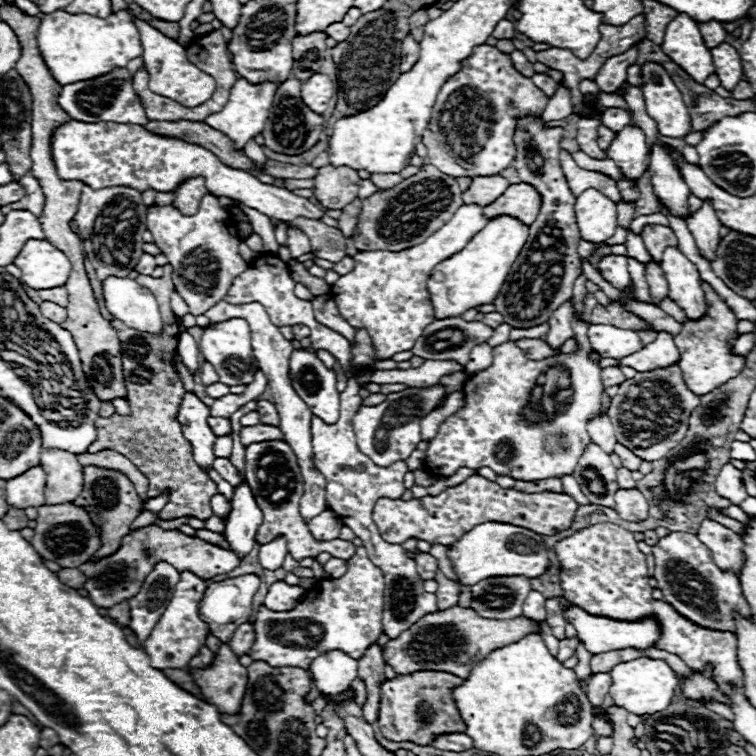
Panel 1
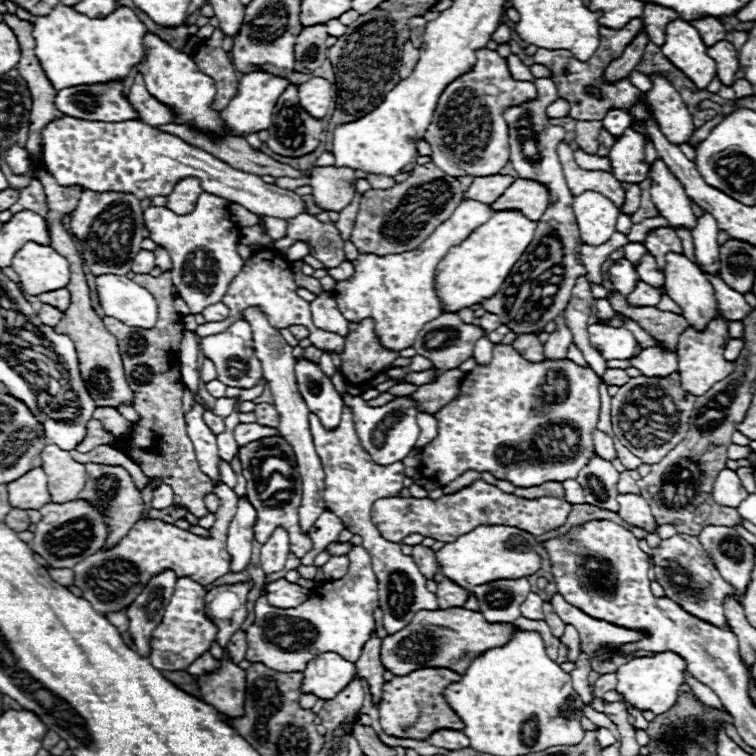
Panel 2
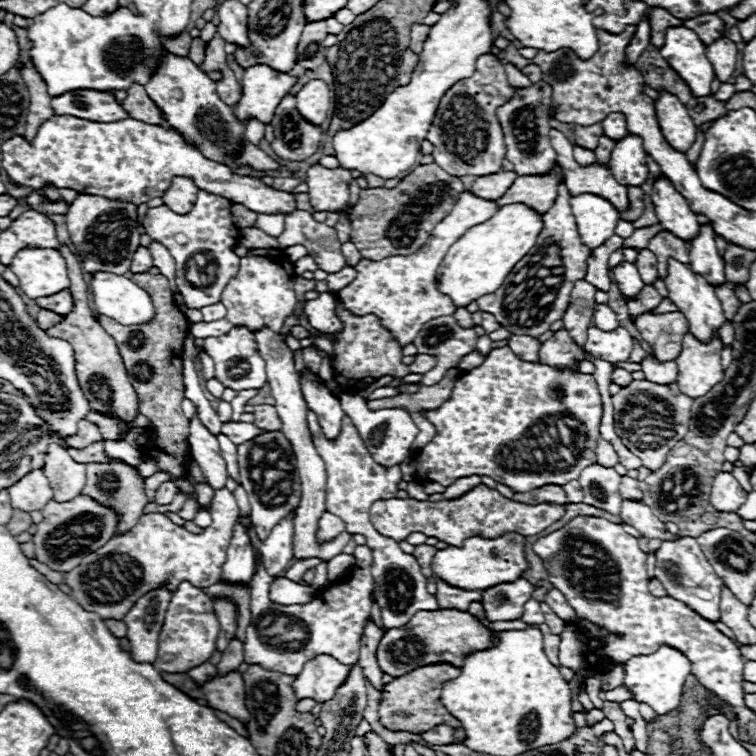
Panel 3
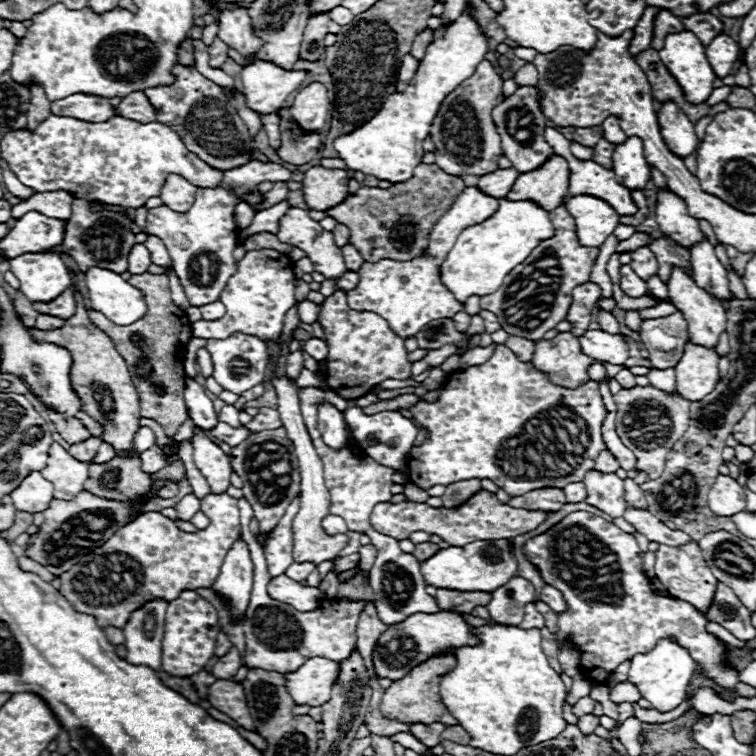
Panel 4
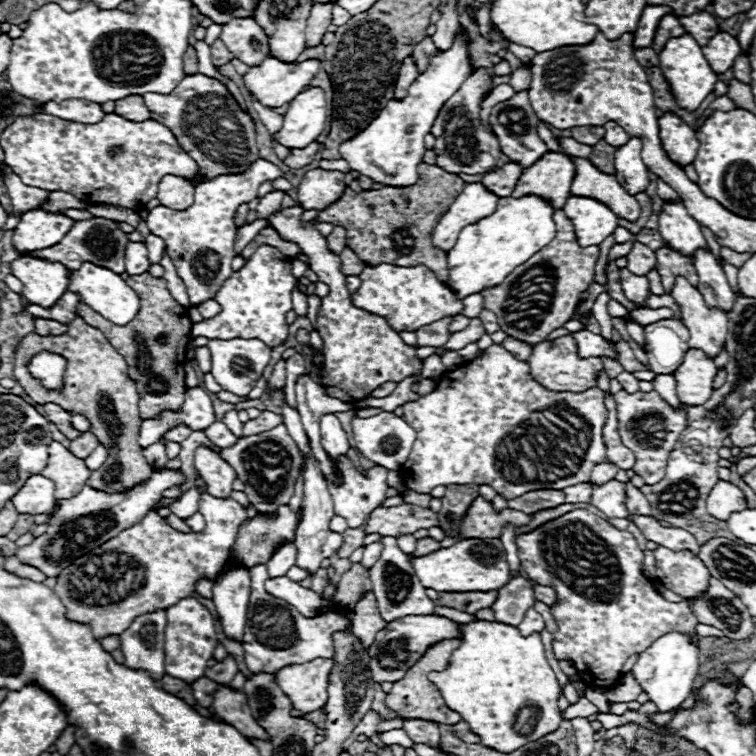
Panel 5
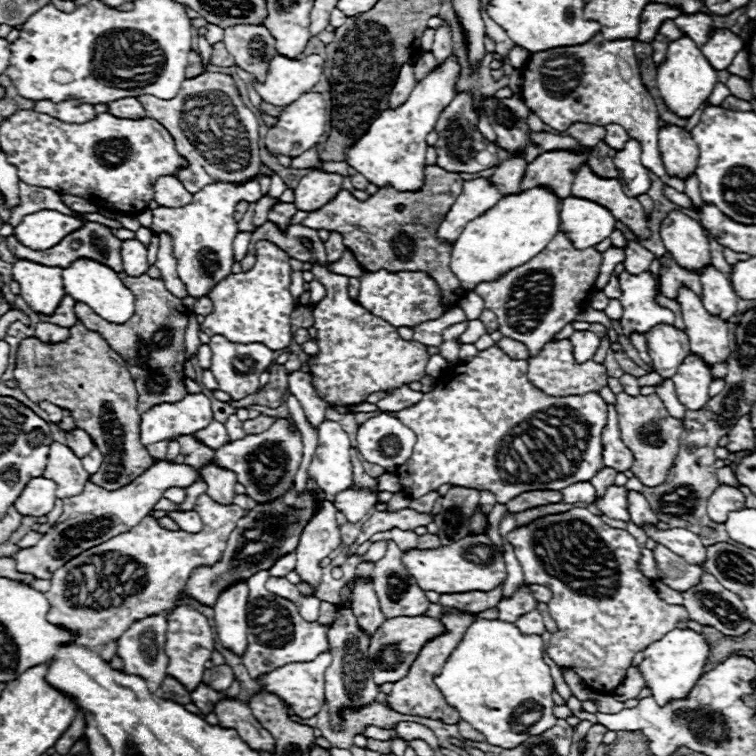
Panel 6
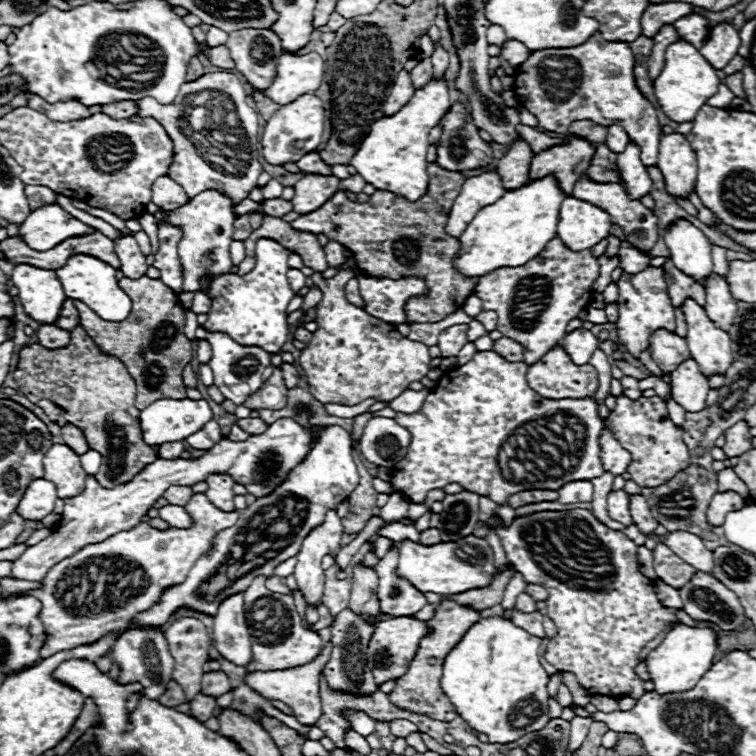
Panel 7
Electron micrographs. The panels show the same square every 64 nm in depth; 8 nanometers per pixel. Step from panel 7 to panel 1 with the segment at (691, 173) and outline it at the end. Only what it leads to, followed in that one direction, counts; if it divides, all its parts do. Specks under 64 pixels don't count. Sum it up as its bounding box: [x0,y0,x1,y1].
[642,62,690,138]

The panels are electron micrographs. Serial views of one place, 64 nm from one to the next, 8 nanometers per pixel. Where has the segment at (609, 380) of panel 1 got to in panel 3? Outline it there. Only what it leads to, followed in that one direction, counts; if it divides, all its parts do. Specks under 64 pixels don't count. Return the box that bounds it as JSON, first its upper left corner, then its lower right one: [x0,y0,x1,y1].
[610,368,632,386]

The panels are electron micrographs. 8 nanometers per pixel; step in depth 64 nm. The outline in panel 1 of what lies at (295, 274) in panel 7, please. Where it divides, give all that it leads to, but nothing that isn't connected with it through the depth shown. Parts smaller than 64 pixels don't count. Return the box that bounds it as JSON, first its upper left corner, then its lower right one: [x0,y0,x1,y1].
[312,296,356,342]

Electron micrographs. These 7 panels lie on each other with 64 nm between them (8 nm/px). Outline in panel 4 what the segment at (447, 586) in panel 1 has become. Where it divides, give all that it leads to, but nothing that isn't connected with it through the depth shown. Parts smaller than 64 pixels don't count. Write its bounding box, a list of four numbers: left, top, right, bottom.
[436,590,490,614]

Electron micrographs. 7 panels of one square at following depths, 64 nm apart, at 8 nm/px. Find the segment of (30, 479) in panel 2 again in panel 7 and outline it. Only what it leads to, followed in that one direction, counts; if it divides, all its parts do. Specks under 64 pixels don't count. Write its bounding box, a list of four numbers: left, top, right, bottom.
[16,478,56,520]

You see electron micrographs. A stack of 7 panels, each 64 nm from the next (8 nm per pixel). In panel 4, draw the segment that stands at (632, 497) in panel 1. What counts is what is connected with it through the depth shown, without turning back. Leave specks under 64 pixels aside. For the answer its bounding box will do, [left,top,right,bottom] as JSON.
[624,508,692,546]

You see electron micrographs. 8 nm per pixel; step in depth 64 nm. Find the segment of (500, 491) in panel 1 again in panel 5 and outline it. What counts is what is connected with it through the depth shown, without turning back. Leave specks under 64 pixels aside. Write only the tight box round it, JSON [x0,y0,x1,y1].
[364,496,532,540]

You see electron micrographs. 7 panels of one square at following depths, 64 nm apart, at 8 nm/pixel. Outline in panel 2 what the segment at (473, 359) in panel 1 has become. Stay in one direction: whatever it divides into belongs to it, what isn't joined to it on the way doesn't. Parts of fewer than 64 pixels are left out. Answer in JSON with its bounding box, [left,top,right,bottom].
[472,336,494,366]

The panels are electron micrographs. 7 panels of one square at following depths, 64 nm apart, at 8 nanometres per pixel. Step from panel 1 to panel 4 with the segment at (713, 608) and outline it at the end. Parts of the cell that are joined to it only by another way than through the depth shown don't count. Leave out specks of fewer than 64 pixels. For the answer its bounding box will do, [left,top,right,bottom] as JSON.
[654,540,718,612]

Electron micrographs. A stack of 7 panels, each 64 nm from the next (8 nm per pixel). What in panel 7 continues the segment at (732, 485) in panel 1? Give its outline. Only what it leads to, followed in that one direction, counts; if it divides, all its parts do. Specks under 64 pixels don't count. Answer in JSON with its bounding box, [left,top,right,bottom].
[708,492,746,526]

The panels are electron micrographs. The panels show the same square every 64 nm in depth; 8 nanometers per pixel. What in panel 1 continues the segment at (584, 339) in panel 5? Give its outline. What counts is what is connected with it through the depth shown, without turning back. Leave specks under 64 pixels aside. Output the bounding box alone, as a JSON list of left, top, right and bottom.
[588,324,644,358]

